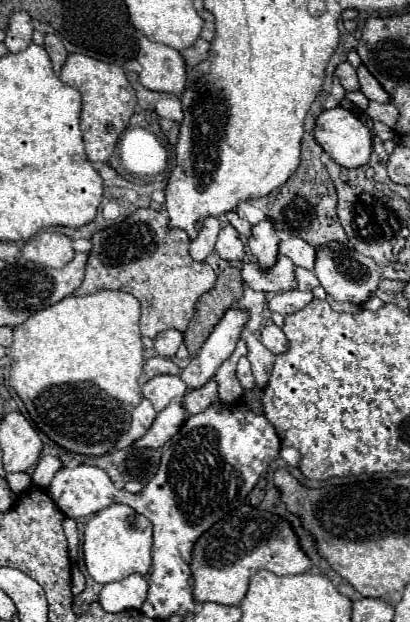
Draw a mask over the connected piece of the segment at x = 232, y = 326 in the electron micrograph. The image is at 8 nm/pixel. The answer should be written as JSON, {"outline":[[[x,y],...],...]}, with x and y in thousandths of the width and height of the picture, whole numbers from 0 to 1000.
{"outline":[[[561,495],[541,508],[532,524],[517,531],[507,547],[488,559],[488,569],[478,569],[439,601],[459,627],[493,624],[527,601],[537,585],[551,576],[561,576],[600,514],[605,514],[605,502],[585,495]]]}

